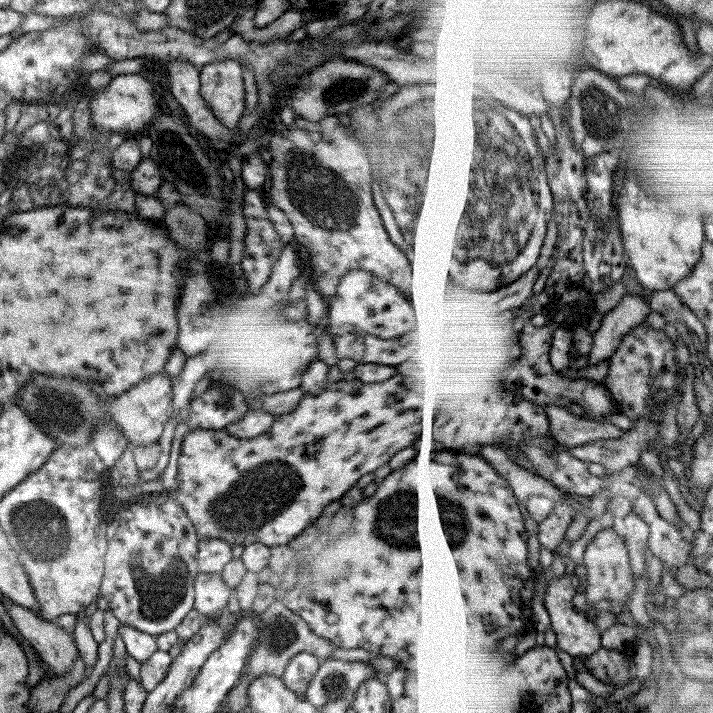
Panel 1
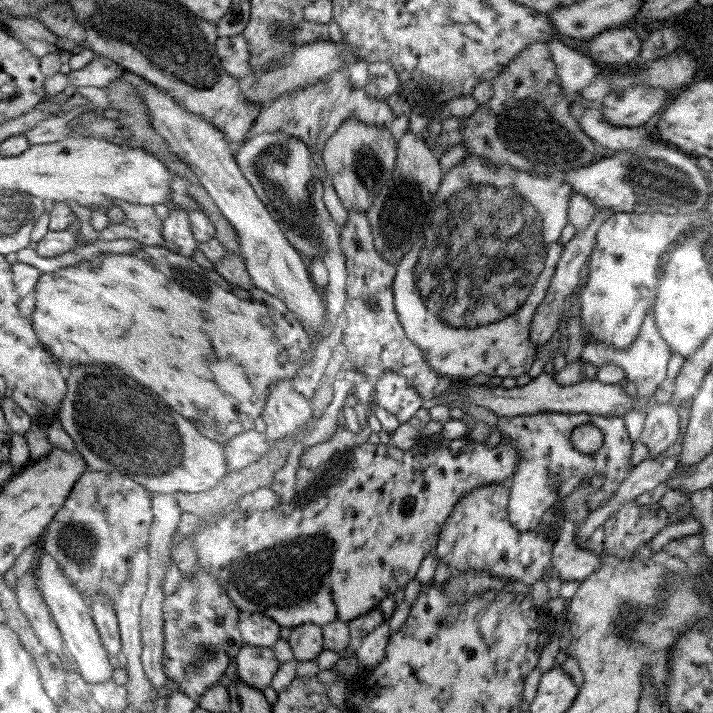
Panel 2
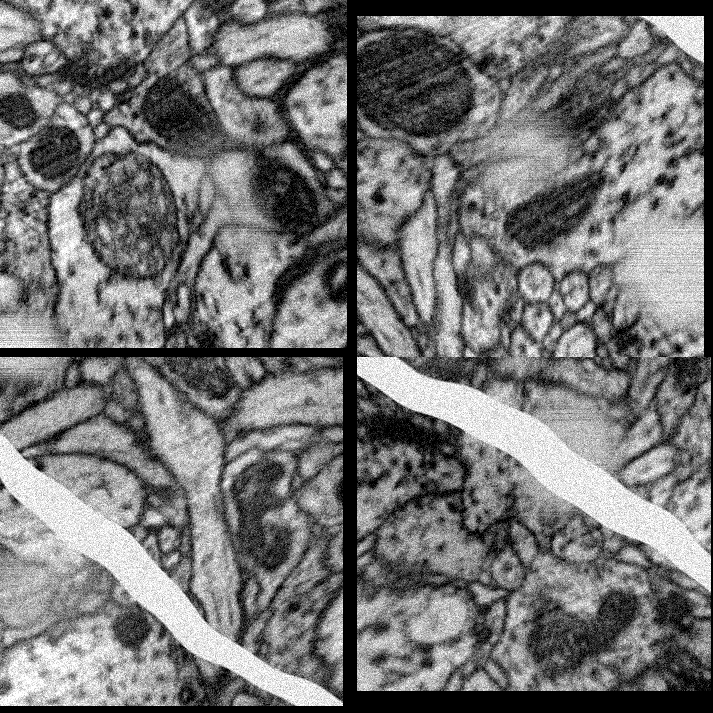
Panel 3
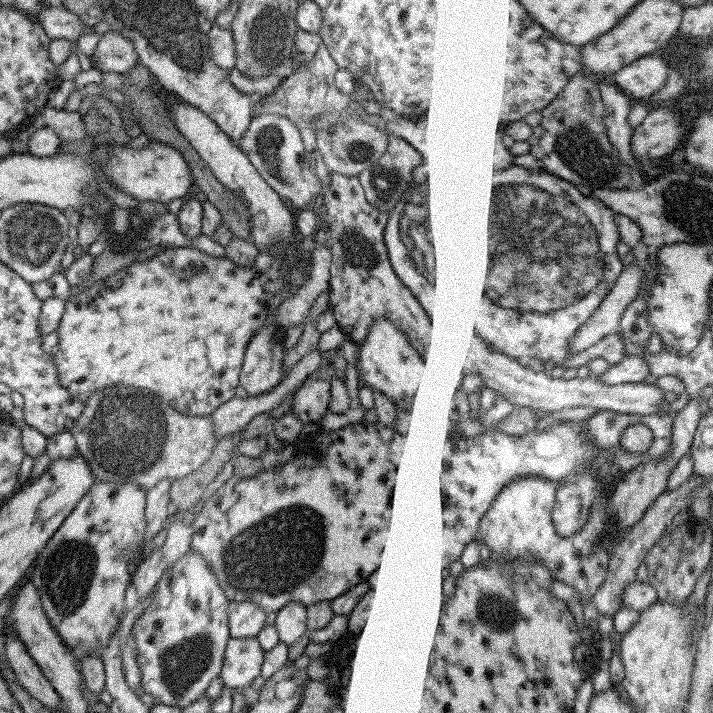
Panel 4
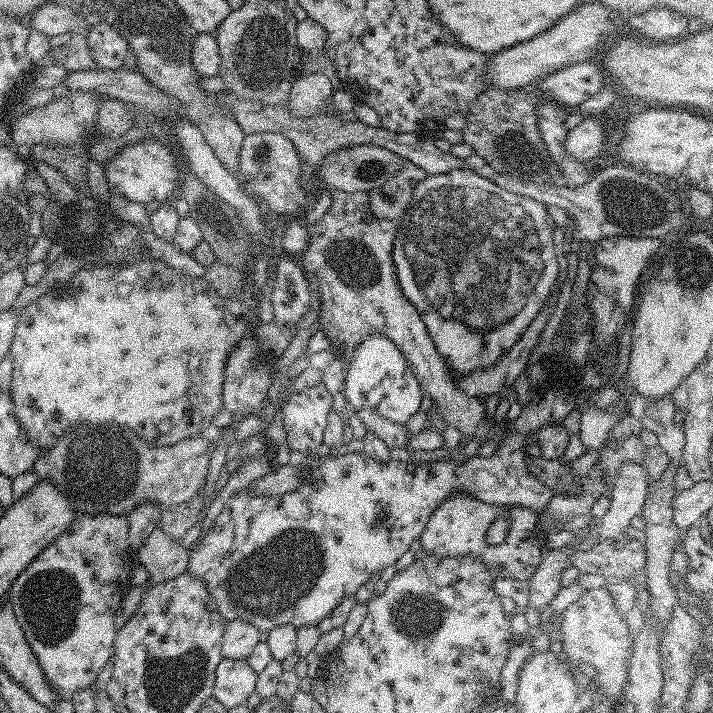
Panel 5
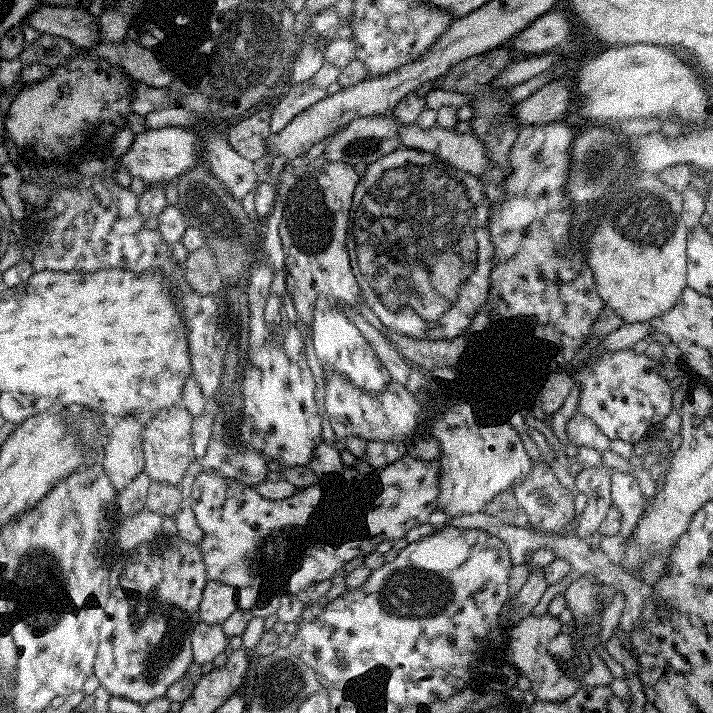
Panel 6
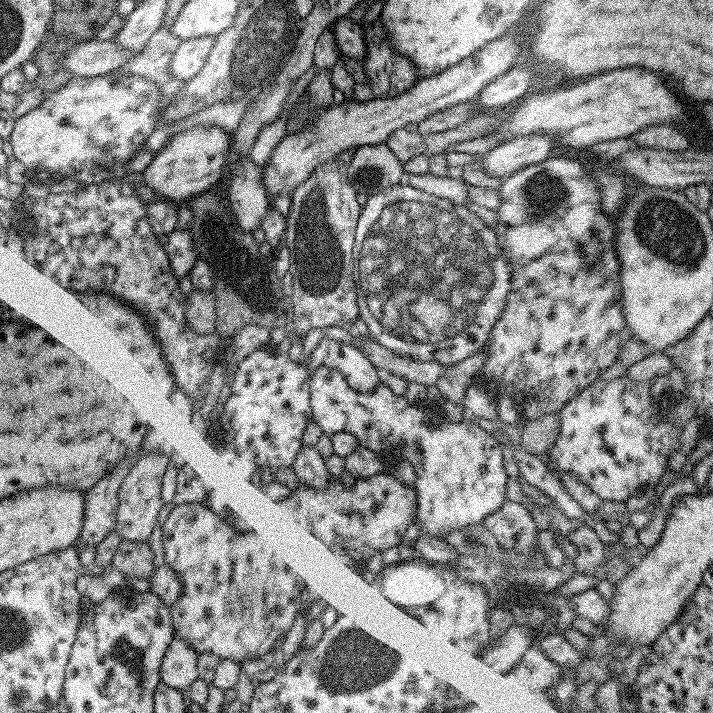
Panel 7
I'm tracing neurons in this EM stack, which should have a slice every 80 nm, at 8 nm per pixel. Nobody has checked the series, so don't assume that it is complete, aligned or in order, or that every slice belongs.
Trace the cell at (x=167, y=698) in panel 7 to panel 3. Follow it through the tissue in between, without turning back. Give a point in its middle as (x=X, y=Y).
(x=535, y=321)

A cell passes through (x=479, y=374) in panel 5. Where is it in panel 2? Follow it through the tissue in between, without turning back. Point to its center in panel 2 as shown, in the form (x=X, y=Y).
(x=545, y=322)

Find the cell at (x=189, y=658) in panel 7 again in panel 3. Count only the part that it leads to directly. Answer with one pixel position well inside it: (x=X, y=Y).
(x=534, y=284)

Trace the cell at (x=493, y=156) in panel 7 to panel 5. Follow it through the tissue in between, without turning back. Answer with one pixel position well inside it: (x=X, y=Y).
(x=585, y=142)

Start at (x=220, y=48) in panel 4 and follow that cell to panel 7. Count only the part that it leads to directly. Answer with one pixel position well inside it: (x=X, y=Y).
(x=189, y=59)

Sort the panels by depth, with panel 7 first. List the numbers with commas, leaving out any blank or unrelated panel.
7, 6, 1, 5, 4, 2, 3

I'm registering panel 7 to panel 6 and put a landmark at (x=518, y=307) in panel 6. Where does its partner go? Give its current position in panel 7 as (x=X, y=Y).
(x=537, y=328)

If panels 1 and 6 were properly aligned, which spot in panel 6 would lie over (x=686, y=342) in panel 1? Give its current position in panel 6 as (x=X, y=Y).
(x=667, y=368)

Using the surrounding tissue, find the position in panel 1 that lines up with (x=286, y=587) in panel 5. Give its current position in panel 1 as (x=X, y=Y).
(x=255, y=512)

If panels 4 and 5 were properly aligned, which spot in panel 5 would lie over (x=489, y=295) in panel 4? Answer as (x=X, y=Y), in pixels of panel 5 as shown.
(x=447, y=306)

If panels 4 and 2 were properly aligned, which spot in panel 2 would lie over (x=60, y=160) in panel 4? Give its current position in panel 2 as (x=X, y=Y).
(x=39, y=156)

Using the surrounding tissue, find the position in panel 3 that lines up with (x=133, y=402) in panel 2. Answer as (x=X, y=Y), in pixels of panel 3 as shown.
(x=422, y=63)

